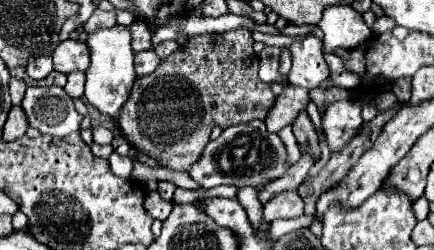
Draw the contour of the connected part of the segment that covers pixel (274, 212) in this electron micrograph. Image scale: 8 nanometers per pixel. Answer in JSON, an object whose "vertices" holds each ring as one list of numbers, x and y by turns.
{"vertices":[[282,191,274,195,268,203,264,203,264,221,274,221,274,219,292,219,302,215,304,201,298,195,298,191]]}

